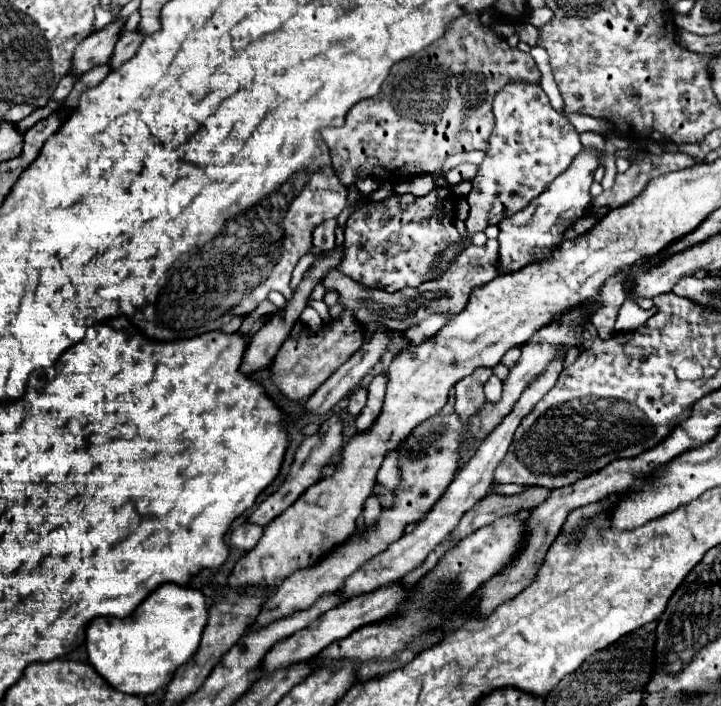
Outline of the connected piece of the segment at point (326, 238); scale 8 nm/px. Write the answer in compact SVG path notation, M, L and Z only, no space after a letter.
M329 219L328 222L320 224L314 230L314 246L322 252L328 252L334 248L334 236L336 236L336 220Z

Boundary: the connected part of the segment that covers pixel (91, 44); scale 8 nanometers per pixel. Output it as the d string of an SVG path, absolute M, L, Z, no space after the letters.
M108 24L104 26L100 32L90 34L88 38L84 38L84 42L78 44L74 58L72 58L72 74L80 76L84 72L88 72L90 68L102 66L110 60L114 44L120 38L120 28L122 24Z

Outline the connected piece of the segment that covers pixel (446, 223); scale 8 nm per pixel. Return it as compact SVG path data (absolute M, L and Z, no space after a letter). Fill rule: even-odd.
M436 188L426 196L396 194L382 202L370 202L362 210L350 214L346 224L344 258L340 272L350 276L362 286L398 292L408 286L420 286L430 280L430 262L438 252L460 242L460 234L454 226L456 196L452 190ZM416 238L416 240L408 240ZM422 254L422 256L420 256Z

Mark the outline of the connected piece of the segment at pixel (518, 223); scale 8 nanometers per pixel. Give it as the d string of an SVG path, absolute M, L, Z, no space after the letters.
M582 150L570 168L544 190L544 194L536 196L524 210L516 212L512 218L504 218L500 224L498 236L498 274L516 272L532 262L544 260L550 252L554 252L562 242L564 234L574 226L578 218L586 216L586 210L592 206L590 186L594 182L594 170L598 168L598 154L592 150Z

